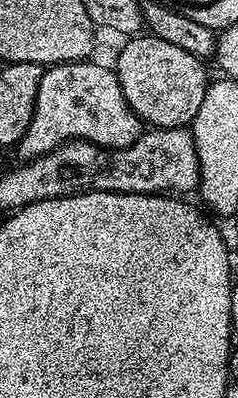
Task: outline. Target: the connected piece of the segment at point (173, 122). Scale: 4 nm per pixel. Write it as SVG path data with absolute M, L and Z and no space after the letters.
M135 36L124 41L127 43L119 54L117 73L125 100L129 100L133 112L152 127L164 130L174 126L190 127L209 85L204 59L185 52L185 48L177 48L177 44L169 44L169 40L143 37Z

